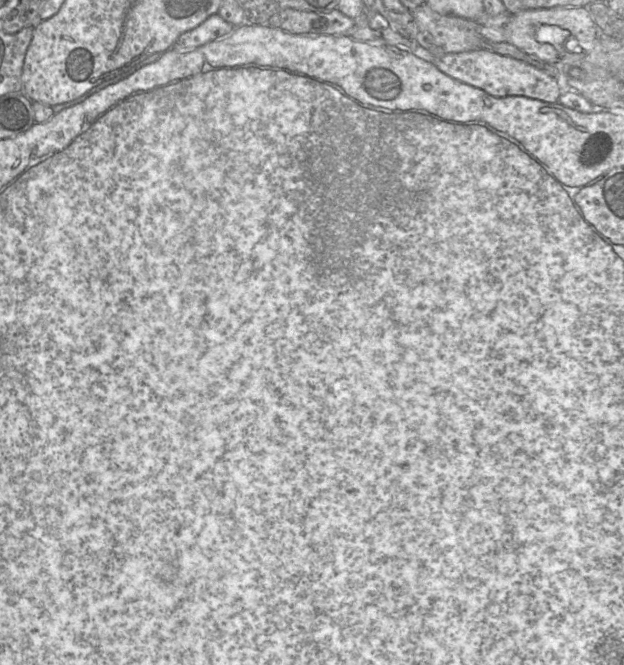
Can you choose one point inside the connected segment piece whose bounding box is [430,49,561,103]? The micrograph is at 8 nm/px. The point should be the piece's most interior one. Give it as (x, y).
(500, 76)

